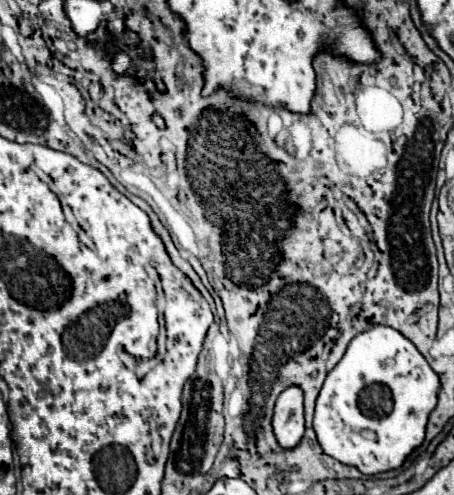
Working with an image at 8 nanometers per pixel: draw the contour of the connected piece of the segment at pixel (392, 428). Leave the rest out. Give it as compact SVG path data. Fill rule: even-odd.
M372 326L370 330L352 338L344 358L328 372L324 380L314 412L314 432L318 442L328 456L346 466L358 468L362 474L378 474L400 468L408 454L424 442L426 422L436 406L438 388L438 374L408 338L388 326Z

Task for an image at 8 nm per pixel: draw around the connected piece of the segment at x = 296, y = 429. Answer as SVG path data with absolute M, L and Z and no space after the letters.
M296 386L286 388L274 408L272 418L272 430L276 436L276 442L284 450L292 450L298 446L298 442L304 436L304 406L302 406L302 390Z

